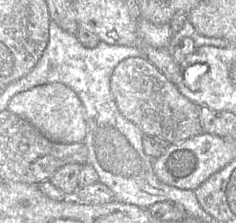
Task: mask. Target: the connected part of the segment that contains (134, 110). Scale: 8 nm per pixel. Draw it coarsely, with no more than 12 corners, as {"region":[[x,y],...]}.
{"region":[[143,56],[110,89],[144,135],[174,144],[204,132],[199,106]]}

